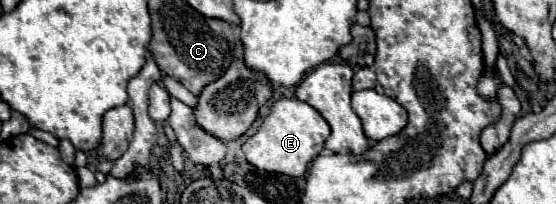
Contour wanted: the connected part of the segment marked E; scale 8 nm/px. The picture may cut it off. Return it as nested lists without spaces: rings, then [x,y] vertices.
[[[278,99],[272,105],[258,133],[248,141],[244,141],[242,151],[246,161],[256,169],[270,173],[284,173],[290,177],[302,177],[308,169],[308,163],[322,153],[328,135],[330,125],[312,105],[300,99]]]

